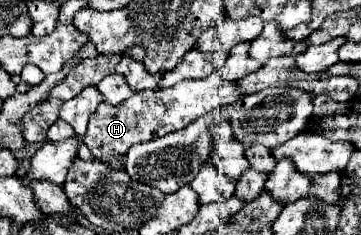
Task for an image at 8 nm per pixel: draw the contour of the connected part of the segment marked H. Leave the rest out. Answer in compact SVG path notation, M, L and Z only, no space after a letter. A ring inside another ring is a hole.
M214 72L204 80L184 80L166 90L144 90L132 94L132 98L120 104L102 102L96 108L96 112L90 116L84 142L96 160L110 162L116 156L124 156L130 146L138 142L150 142L154 138L182 130L196 118L220 106L228 106L236 102L238 96L240 96L240 86L236 82L224 80L218 72Z

